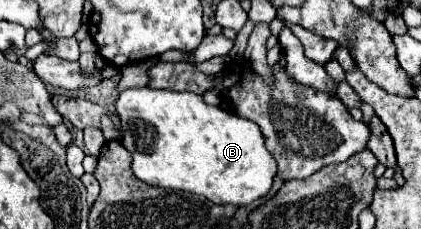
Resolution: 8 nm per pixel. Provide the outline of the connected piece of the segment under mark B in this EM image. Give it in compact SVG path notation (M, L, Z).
M127 89L119 95L117 103L121 143L133 155L133 173L149 185L171 187L205 195L215 205L247 205L263 197L273 183L277 163L265 149L265 139L255 123L229 113L221 107L207 105L203 97L195 93L175 93L167 89Z

